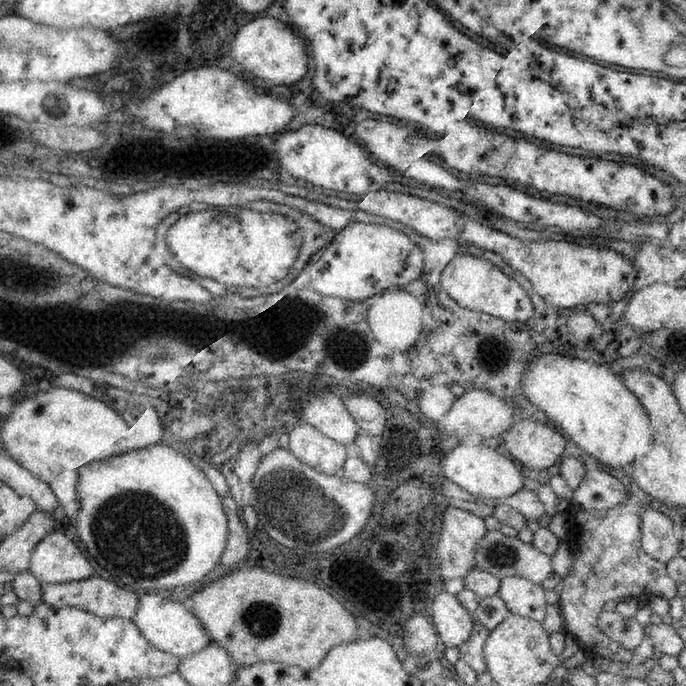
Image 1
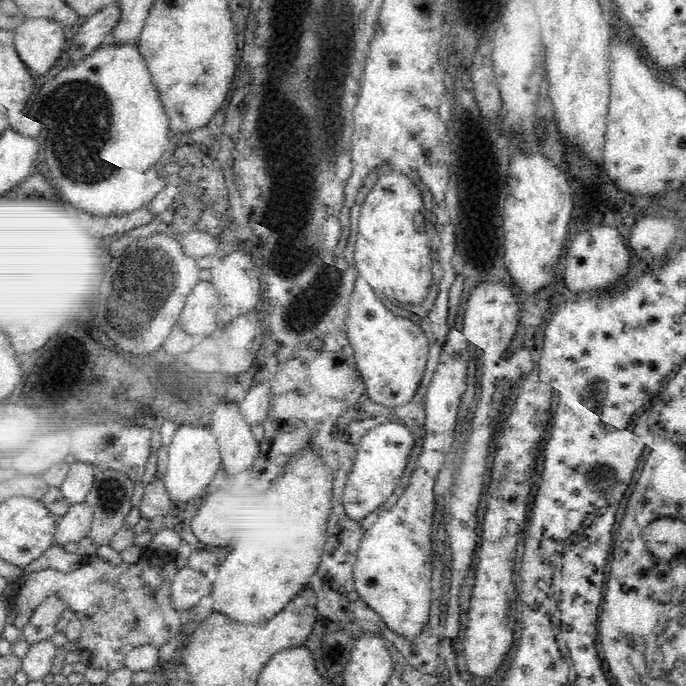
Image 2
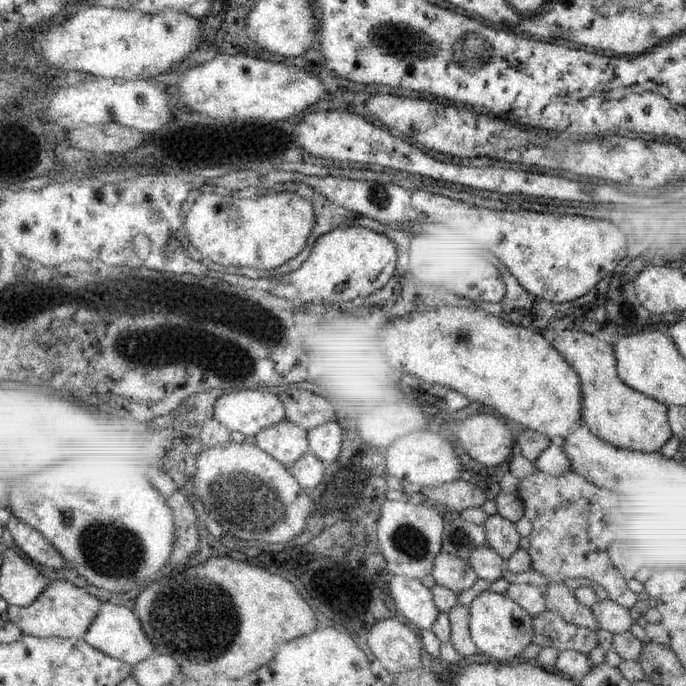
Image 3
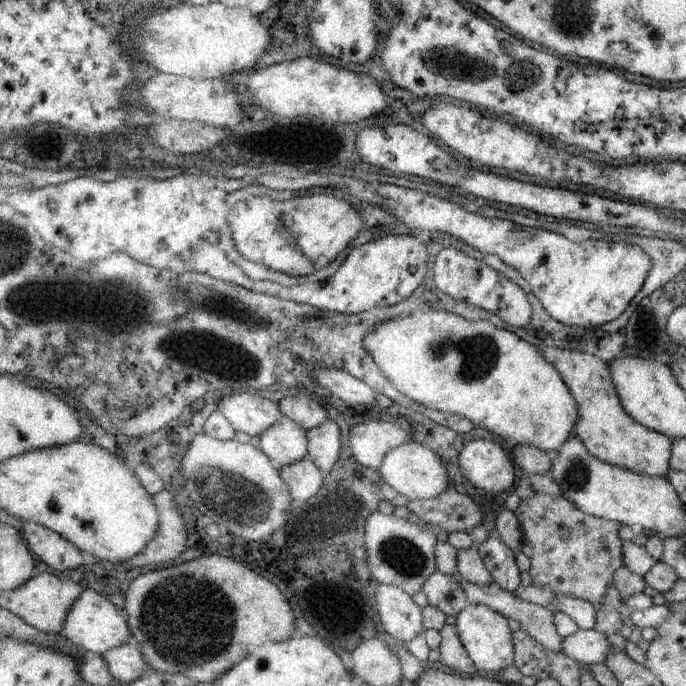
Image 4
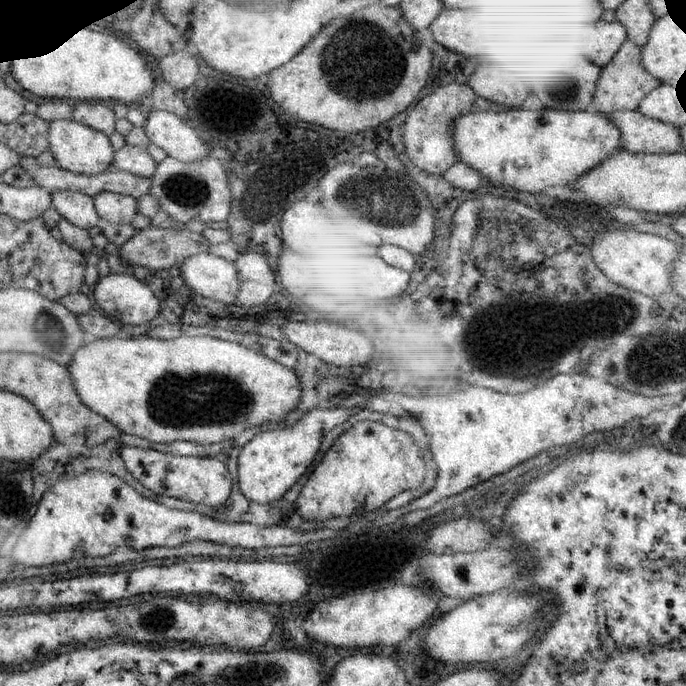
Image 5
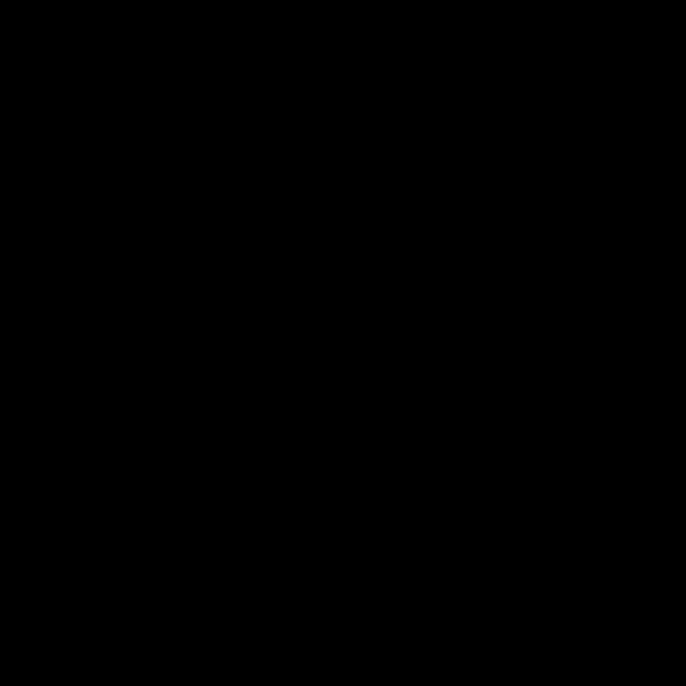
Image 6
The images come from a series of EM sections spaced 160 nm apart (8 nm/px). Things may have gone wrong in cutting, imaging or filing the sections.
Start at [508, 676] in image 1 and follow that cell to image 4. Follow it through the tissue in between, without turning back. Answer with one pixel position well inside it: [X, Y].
[484, 634]

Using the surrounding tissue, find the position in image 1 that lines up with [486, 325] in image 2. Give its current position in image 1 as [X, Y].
[345, 161]

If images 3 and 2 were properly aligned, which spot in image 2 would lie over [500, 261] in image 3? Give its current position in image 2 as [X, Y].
[392, 517]

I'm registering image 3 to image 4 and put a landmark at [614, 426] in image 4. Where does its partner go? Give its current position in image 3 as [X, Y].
[600, 396]

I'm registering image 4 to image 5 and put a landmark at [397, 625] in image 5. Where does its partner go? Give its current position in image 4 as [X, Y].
[321, 73]

